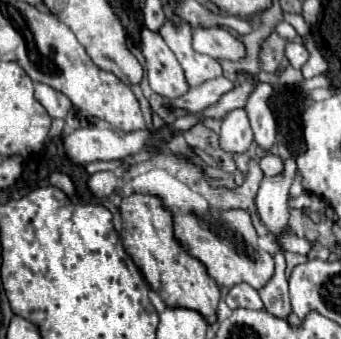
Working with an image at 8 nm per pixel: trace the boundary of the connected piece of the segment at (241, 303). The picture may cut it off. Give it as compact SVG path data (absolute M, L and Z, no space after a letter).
M236 284L234 288L230 288L230 292L226 294L226 304L228 308L236 310L236 308L250 308L250 310L262 310L262 300L258 296L258 292L254 288L250 288L248 284Z

